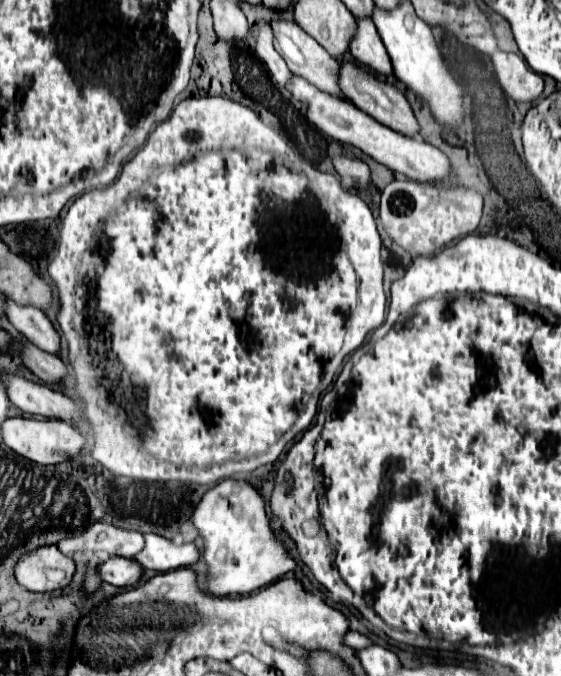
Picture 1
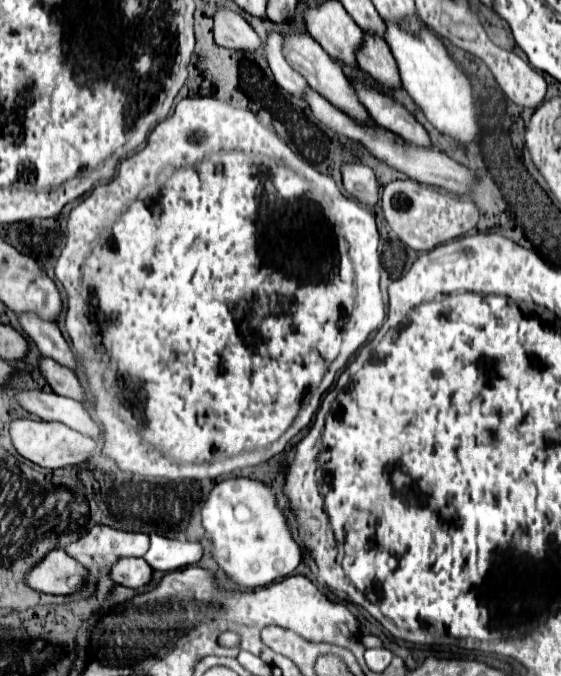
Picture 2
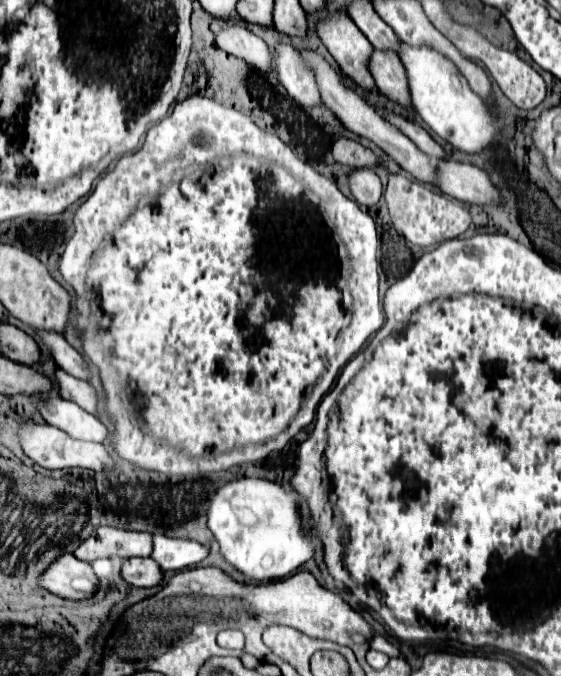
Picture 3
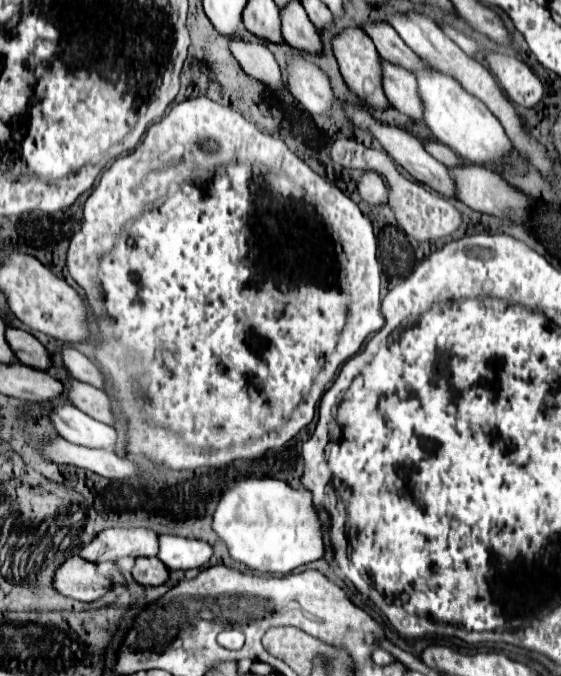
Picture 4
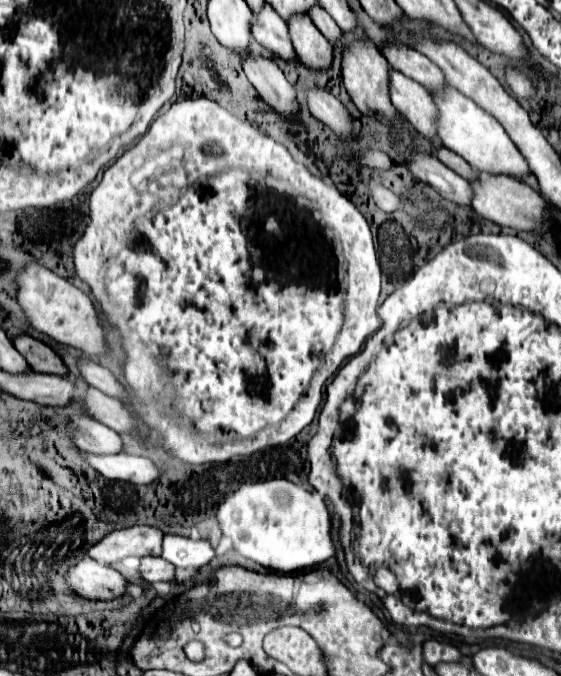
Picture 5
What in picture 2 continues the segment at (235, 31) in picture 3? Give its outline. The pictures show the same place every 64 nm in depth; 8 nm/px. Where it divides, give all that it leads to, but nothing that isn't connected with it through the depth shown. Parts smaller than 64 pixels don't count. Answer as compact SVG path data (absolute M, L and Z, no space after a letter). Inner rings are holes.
M224 6L218 10L214 18L214 40L218 46L244 54L256 54L262 48L262 40L258 38L258 34L232 6Z

